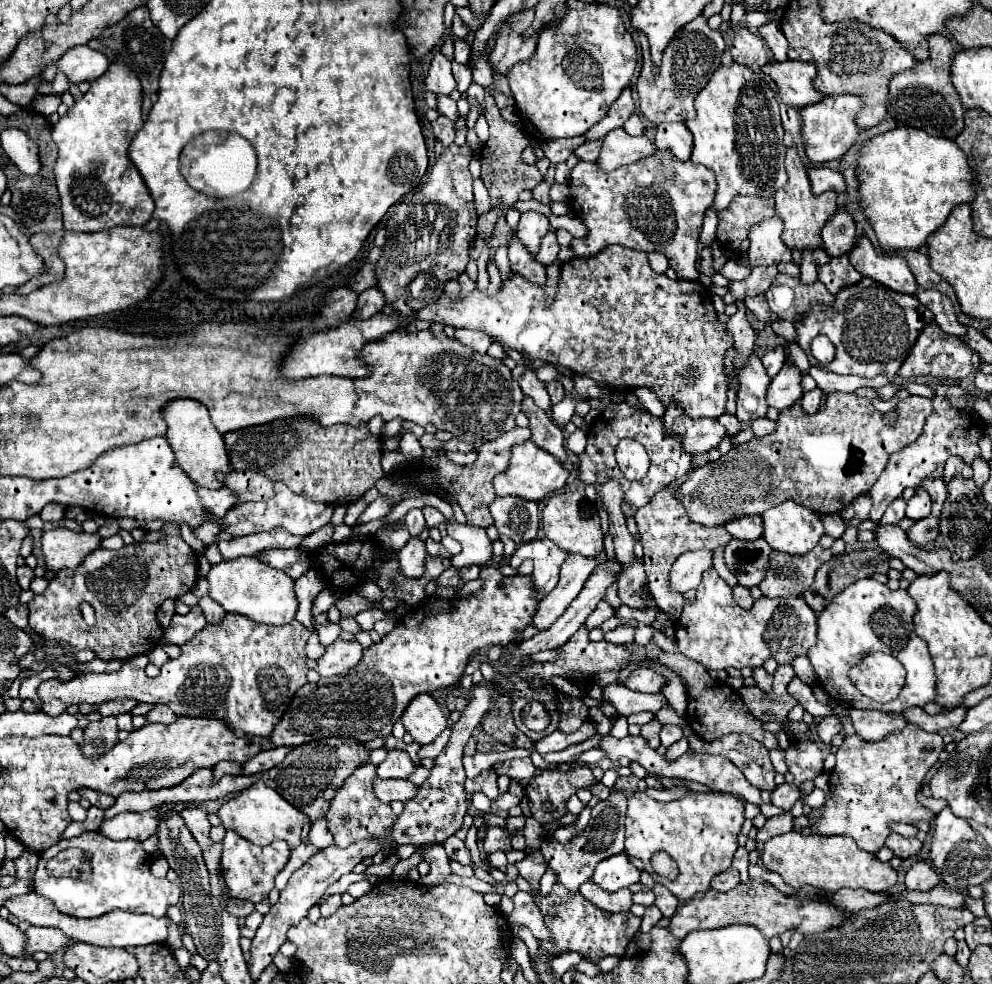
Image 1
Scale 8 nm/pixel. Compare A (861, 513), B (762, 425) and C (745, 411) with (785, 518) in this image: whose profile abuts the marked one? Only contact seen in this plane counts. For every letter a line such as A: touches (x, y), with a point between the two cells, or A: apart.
A: apart
B: apart
C: apart

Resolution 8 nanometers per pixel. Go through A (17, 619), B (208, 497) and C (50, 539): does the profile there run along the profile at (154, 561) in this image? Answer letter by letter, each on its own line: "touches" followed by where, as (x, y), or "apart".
A: touches (28, 614)
B: apart
C: touches (80, 563)

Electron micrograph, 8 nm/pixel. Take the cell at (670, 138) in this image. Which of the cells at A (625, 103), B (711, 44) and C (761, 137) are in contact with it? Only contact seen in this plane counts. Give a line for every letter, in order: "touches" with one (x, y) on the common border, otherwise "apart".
A: apart
B: touches (670, 121)
C: touches (693, 138)

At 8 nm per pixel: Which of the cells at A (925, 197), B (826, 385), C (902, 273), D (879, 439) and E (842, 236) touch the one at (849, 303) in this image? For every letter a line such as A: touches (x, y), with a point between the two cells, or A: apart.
A: apart
B: touches (836, 373)
C: touches (888, 287)
D: apart
E: apart

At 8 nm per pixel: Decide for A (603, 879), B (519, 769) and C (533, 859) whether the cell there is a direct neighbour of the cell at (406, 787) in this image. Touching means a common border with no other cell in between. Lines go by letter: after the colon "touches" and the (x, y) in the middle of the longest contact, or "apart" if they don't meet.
A: apart
B: apart
C: apart

